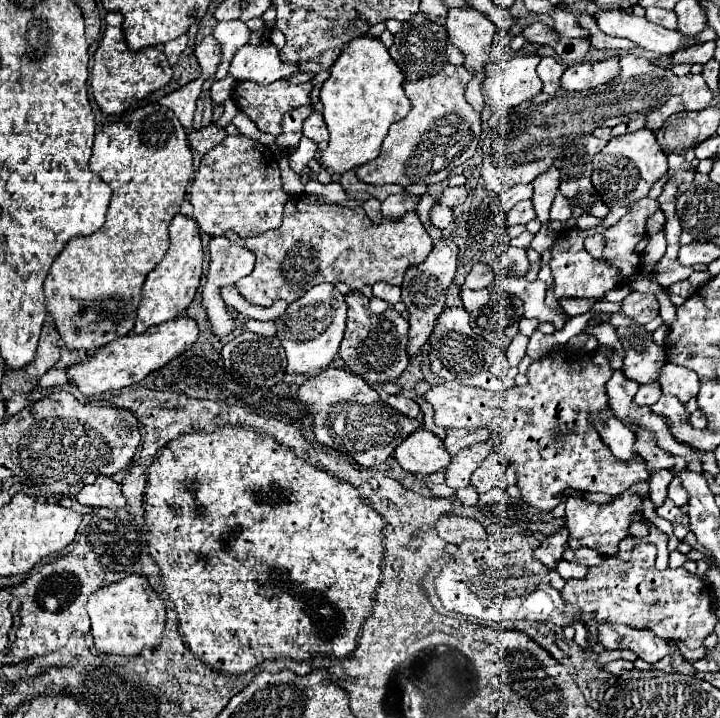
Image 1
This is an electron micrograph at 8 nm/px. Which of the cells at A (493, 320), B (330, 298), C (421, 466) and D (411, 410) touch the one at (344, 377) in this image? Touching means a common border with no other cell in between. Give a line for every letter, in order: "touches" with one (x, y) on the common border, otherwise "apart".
A: apart
B: touches (320, 371)
C: touches (405, 438)
D: touches (401, 412)

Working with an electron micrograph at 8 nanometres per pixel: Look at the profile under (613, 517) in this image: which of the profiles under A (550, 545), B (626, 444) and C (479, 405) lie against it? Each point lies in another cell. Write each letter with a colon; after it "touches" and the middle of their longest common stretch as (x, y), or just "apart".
A: touches (568, 534)
B: apart
C: touches (620, 493)

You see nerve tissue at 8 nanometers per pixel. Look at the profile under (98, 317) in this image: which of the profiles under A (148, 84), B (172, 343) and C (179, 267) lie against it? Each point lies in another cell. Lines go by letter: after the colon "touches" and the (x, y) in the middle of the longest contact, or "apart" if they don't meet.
A: touches (130, 109)
B: touches (112, 341)
C: touches (152, 269)

